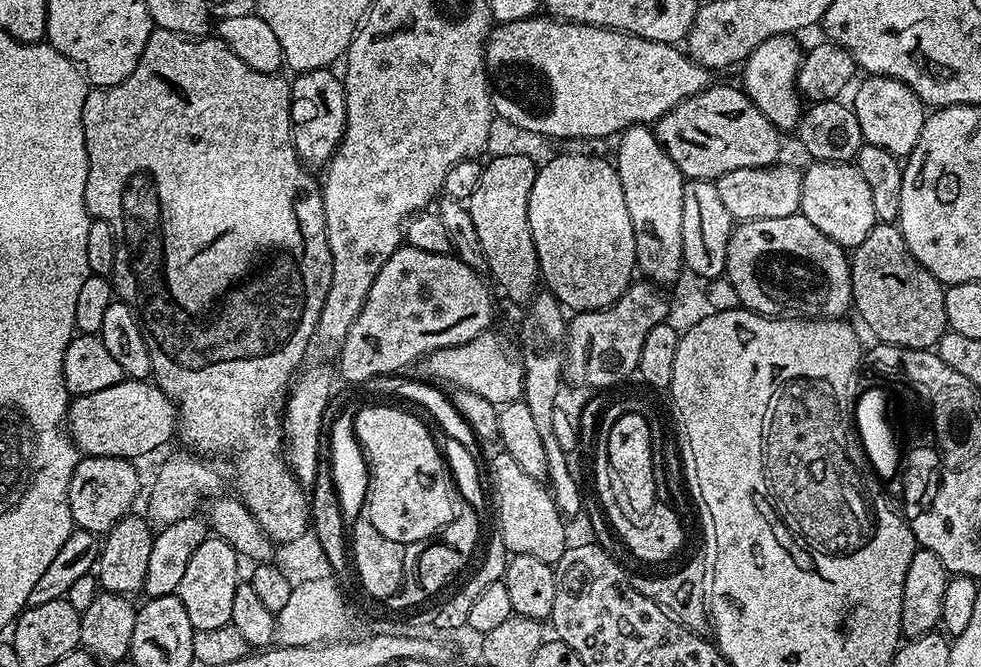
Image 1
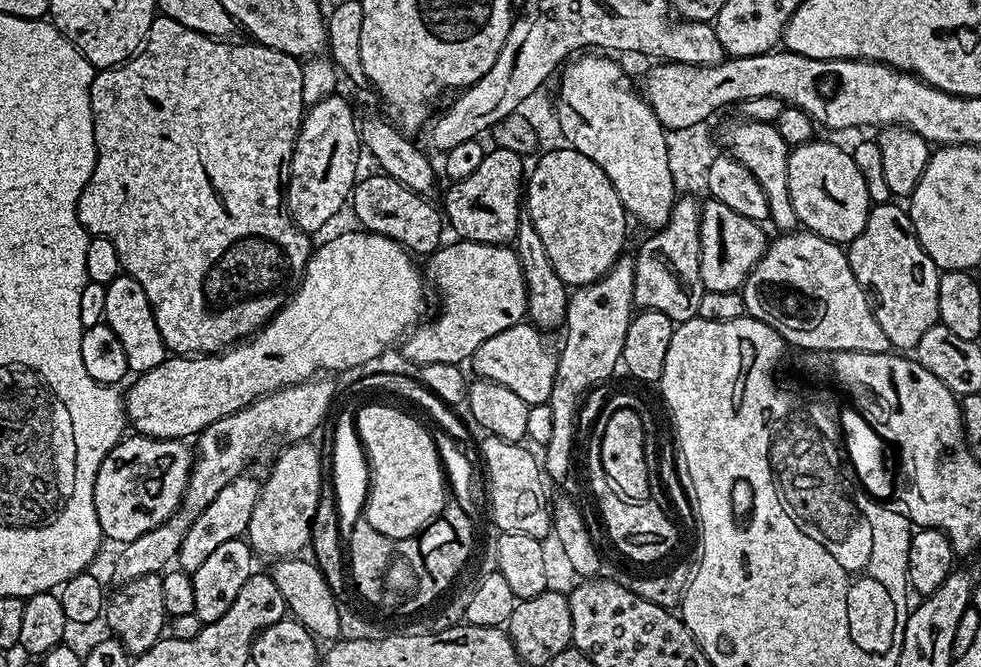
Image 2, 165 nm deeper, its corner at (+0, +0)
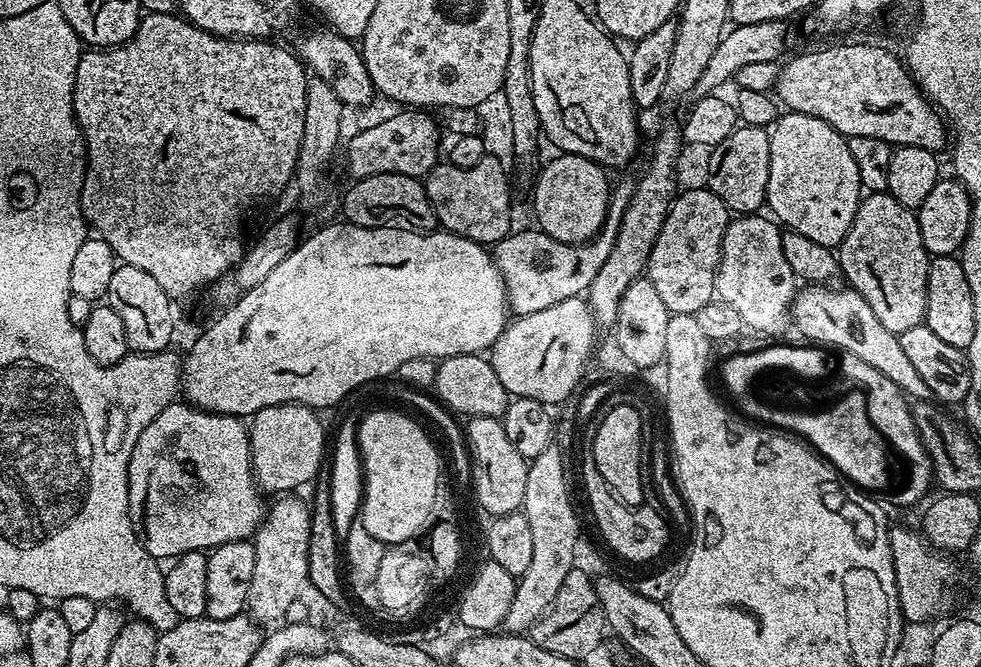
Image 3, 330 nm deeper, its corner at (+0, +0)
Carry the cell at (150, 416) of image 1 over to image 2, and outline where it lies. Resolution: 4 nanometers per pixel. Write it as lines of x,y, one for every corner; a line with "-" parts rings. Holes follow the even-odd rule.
355,230
356,232
340,232
337,236
332,236
329,238
328,241
325,242
324,245
317,247
315,251
313,251
312,255
308,258
308,265
304,268
304,276
301,278
299,284
296,285
296,290
294,295
289,299
288,303
284,305
283,308
280,309
279,312
276,313
275,316
272,317
271,320
268,321
267,324
264,325
263,328
260,329
259,332
251,335
248,337
247,340
243,342
237,342
232,345
230,348
225,348
222,352
217,352
215,354
176,354
173,355
171,358
165,358
162,363
158,366
154,366
154,370
150,370
149,372
141,372
139,375
135,377
136,380
133,382
132,385
129,386
128,392
126,388
126,395
124,396
124,414
129,425
132,424
137,433
142,436
153,436
156,440
183,440
187,441
189,439
188,436
191,438
196,438
200,433
202,433
211,423
218,422
219,419
226,418
227,415
234,414
236,411
242,411
244,407
250,406
251,403
254,401
263,398
263,396
268,396
272,392
278,391
280,388
290,387
292,384
302,383
304,380
313,379
317,374
334,374
330,372
344,372
347,368
360,368
363,364
368,364
371,360
376,360
379,358
380,355
383,354
384,351
387,350
388,347
391,346
392,343
395,342
396,339
399,341
401,337
405,335
409,330
417,327
421,323
422,317
420,315
424,312
424,284
426,288
426,280
425,277
422,275
421,269
420,272
416,269
416,264
414,261
413,253
409,252
408,249
404,248
398,242
394,242
390,238
386,238
385,236
380,236
377,232
369,232
367,230

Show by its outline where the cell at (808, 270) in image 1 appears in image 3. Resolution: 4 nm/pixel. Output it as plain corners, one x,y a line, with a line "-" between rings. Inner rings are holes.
822,284
801,287
792,299
791,327
796,327
805,336
803,339
813,345
827,346
832,350
840,348
841,353
858,354
858,358
862,358
866,366
874,366
874,370
886,374
886,378
890,378
890,382
894,382
894,386
901,388
904,395
913,401
931,401
933,394
930,386
926,386
926,381
914,371
914,366
910,366
906,353
902,351
899,335
886,330
886,326
878,322
878,317
874,315
874,310
870,310
866,298
852,291
851,287
836,287

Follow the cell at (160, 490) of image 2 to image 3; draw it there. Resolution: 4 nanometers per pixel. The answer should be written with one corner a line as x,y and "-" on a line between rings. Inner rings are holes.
173,402
156,415
154,422
138,434
138,442
134,442
128,467
128,516
144,548
157,561
255,537
266,515
266,504
260,499
262,493
252,475
248,428
239,416
203,412
187,402

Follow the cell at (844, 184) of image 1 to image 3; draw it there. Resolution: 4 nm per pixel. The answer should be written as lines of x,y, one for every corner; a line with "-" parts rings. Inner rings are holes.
785,111
770,128
770,178
766,208
785,229
806,234
806,238
835,249
854,222
854,214
862,199
858,166
850,154
846,137
834,126
810,114

